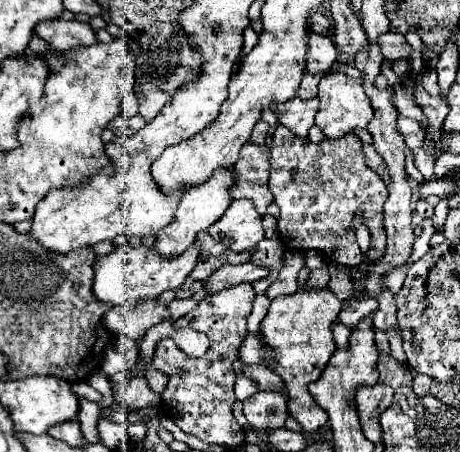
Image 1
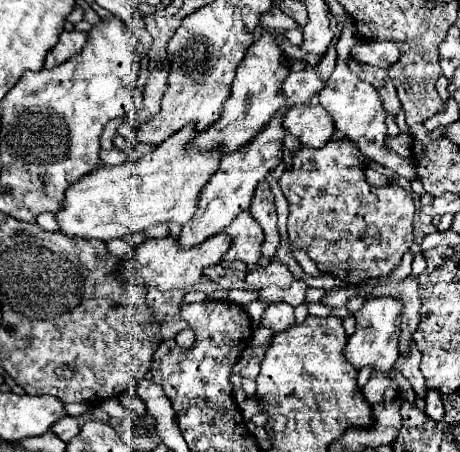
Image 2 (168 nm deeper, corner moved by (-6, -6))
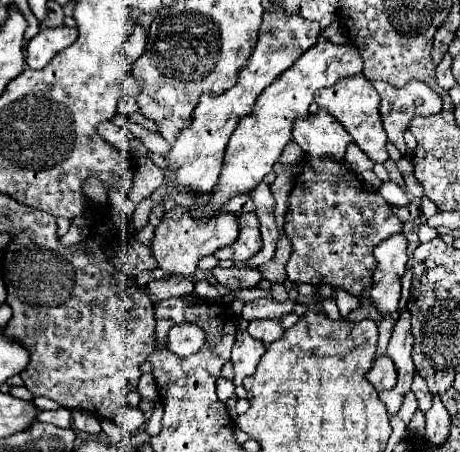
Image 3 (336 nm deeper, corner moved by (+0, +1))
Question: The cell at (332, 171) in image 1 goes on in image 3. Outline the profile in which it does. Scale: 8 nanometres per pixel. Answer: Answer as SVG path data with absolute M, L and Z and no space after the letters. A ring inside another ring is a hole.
M306 153L304 159L300 161L300 167L302 173L296 177L298 183L290 193L284 225L284 233L290 237L294 245L294 253L286 263L288 279L292 283L312 283L312 285L328 283L334 287L342 287L358 297L358 293L362 293L368 285L372 285L372 273L378 265L372 253L374 247L386 237L402 233L404 223L392 211L392 205L384 197L380 197L380 193L368 191L356 177L356 173L348 171L342 161L330 161L328 157L310 157L310 153Z

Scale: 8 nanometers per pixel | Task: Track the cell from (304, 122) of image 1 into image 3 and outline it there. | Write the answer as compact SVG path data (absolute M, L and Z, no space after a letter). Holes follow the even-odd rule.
M318 109L316 113L308 115L306 119L294 121L292 129L294 141L312 155L330 155L334 159L344 159L346 145L352 137L342 129L326 109Z

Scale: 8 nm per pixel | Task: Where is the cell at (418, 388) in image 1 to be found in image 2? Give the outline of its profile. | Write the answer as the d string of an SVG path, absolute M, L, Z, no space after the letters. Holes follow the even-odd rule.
M428 392L426 396L426 414L432 418L432 420L442 420L444 418L444 406L442 406L442 400L440 400L440 394L438 392Z

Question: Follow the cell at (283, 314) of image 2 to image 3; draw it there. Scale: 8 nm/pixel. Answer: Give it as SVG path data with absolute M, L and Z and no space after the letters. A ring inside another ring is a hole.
M258 319L258 321L250 321L248 333L252 337L260 339L268 347L272 341L282 337L284 327L280 325L280 319Z

